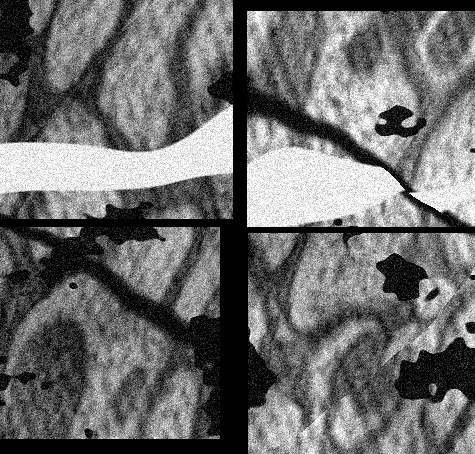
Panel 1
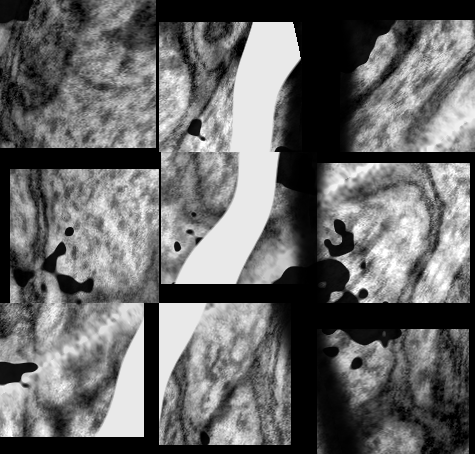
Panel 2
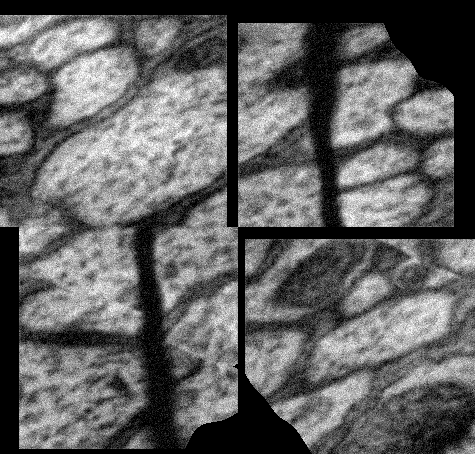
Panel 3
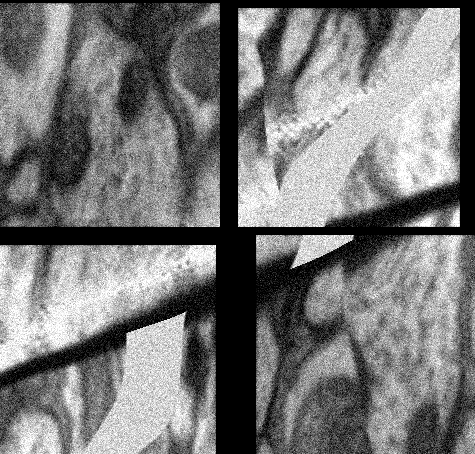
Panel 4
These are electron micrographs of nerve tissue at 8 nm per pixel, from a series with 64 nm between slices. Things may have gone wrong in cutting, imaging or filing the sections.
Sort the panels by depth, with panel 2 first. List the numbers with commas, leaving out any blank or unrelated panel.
2, 1, 4, 3

